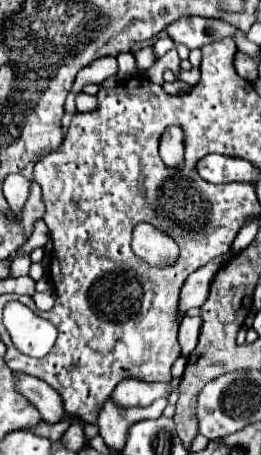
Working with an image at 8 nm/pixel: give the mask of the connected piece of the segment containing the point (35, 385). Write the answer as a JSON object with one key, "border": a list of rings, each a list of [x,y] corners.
{"border":[[[16,372],[16,380],[18,380],[20,392],[34,402],[34,406],[40,410],[42,420],[46,424],[56,424],[62,420],[64,416],[62,398],[44,380],[38,380],[20,372]]]}

